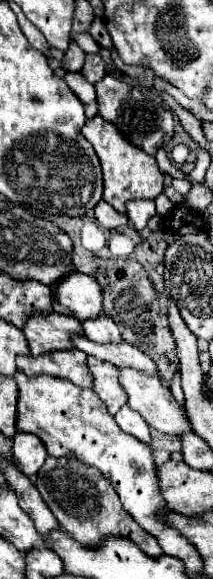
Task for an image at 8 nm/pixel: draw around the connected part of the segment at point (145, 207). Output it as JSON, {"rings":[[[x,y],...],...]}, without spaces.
{"rings":[[[130,201],[126,207],[126,215],[128,215],[130,223],[134,225],[134,229],[142,231],[148,225],[150,217],[156,215],[154,201]]]}

